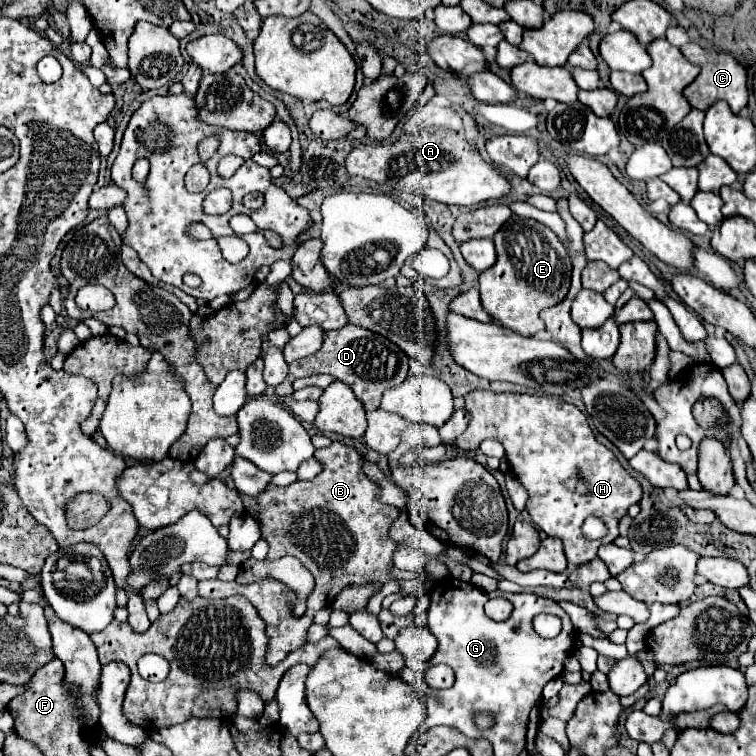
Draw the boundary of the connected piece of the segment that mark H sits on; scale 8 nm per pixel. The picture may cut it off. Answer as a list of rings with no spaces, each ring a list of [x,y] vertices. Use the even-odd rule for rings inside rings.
[[[471,391],[465,397],[463,405],[471,413],[469,427],[465,433],[461,433],[455,439],[455,445],[463,451],[467,451],[467,437],[495,437],[505,447],[505,455],[511,463],[511,469],[515,477],[525,485],[529,491],[527,499],[527,511],[533,519],[533,523],[543,529],[549,537],[559,537],[565,547],[565,555],[569,561],[569,569],[577,567],[581,563],[587,563],[597,555],[597,549],[601,543],[613,543],[619,537],[617,523],[627,513],[627,509],[635,503],[639,503],[643,491],[641,485],[621,467],[617,457],[601,445],[589,423],[587,417],[571,403],[561,401],[557,397],[549,395],[523,395],[523,393],[493,393],[493,391]],[[589,515],[597,515],[605,521],[609,527],[609,533],[599,541],[589,541],[581,535],[581,525]]]

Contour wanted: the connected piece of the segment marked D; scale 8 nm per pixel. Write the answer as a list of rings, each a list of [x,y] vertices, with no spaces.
[[[345,325],[343,329],[325,333],[325,343],[323,343],[321,351],[317,351],[305,359],[293,361],[289,365],[287,379],[275,389],[275,395],[279,395],[279,397],[291,395],[293,393],[291,383],[295,379],[319,375],[319,373],[329,373],[335,379],[345,381],[355,391],[355,395],[363,401],[365,409],[373,411],[373,409],[379,409],[383,391],[387,391],[395,385],[401,385],[405,381],[405,377],[409,375],[409,357],[383,335],[377,335],[359,325]]]

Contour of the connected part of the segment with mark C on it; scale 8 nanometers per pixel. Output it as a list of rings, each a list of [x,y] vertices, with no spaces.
[[[687,43],[681,47],[681,53],[691,61],[691,63],[697,63],[701,67],[701,73],[697,75],[697,79],[685,87],[685,97],[687,101],[695,107],[695,109],[701,109],[705,111],[709,105],[717,103],[717,101],[727,101],[731,111],[733,113],[739,113],[745,105],[747,105],[747,99],[749,99],[749,89],[747,89],[747,67],[741,65],[733,55],[729,53],[709,53],[705,51],[701,45],[697,43]]]

